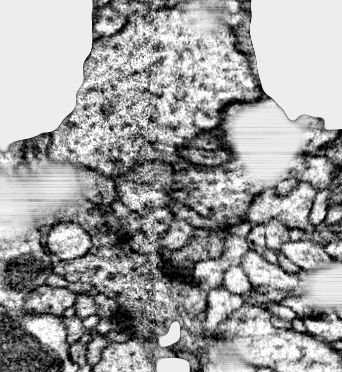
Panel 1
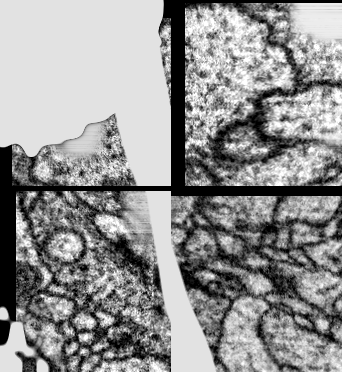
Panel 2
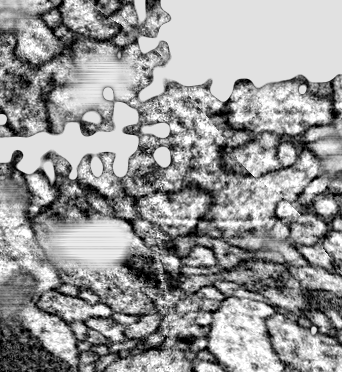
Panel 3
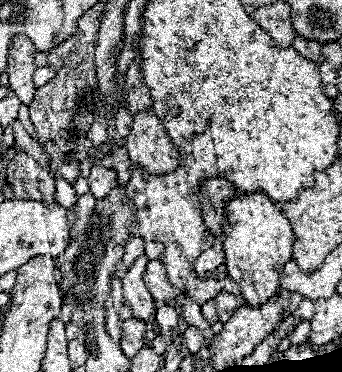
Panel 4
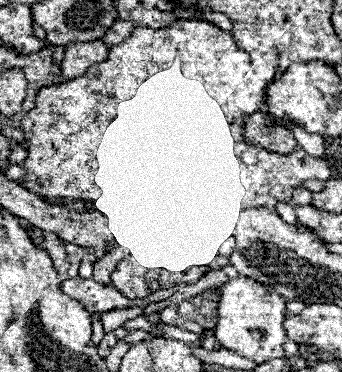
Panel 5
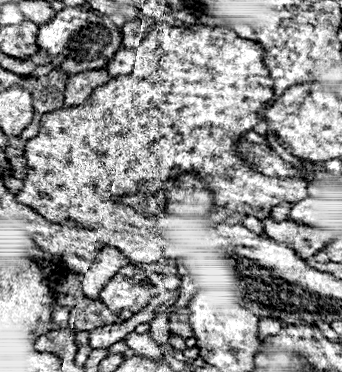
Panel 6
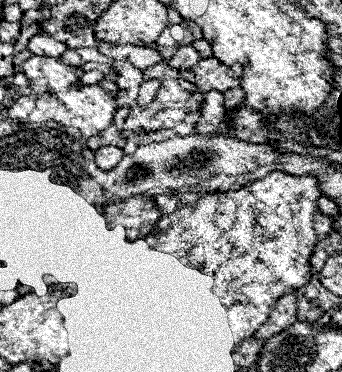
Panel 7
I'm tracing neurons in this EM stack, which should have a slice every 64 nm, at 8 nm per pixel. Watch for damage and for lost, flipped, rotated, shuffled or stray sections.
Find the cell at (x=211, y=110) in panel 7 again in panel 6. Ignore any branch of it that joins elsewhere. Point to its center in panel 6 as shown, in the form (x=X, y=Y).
(x=109, y=264)

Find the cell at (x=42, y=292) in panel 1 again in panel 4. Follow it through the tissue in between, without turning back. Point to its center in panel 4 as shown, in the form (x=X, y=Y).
(x=20, y=64)

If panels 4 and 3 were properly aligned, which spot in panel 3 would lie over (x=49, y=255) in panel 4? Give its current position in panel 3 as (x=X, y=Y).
(x=274, y=322)

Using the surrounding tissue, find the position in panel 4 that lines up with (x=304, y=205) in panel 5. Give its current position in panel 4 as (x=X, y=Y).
(x=155, y=257)

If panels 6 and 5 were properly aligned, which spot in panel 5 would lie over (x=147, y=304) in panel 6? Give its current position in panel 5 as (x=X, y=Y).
(x=160, y=286)

